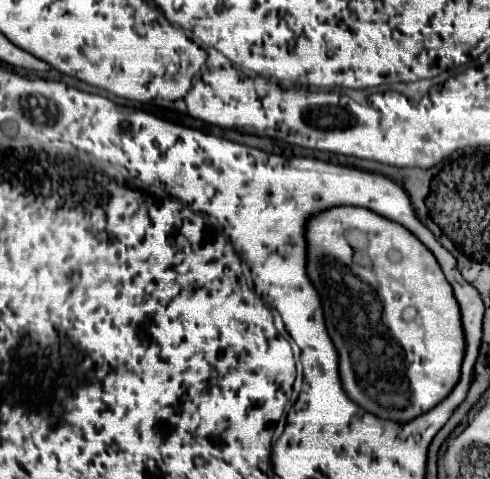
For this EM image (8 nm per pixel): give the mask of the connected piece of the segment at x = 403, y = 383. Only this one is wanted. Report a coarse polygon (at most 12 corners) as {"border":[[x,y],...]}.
{"border":[[308,223],[348,397],[412,421],[460,379],[452,287],[402,225]]}

